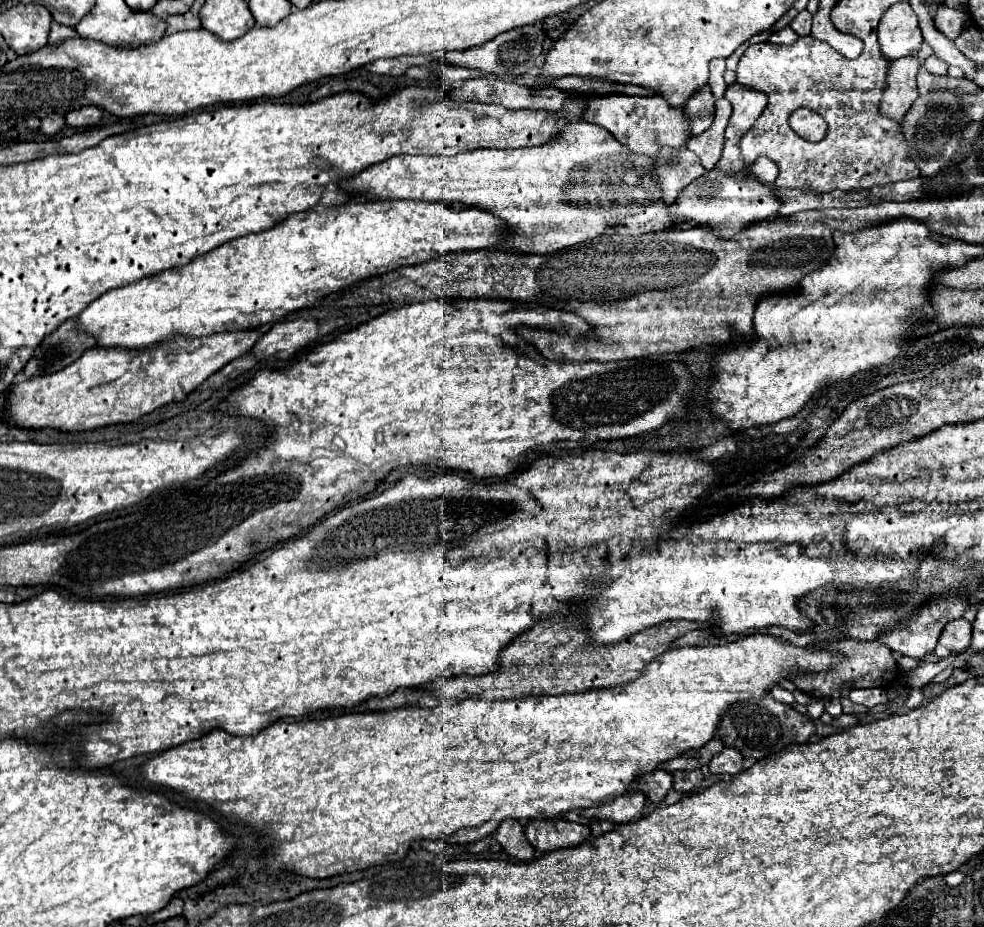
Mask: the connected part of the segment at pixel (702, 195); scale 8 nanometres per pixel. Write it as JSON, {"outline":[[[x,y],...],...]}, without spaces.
{"outline":[[[712,169],[696,179],[696,183],[690,183],[686,189],[680,191],[674,209],[678,209],[682,217],[692,219],[698,225],[712,227],[716,237],[734,239],[746,225],[776,215],[780,209],[780,201],[774,191],[766,183],[762,183],[752,171],[740,171],[732,175]]]}

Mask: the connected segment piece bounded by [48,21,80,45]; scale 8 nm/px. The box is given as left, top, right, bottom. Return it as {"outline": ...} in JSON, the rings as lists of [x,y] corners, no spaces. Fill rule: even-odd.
{"outline":[[[52,23],[52,31],[50,31],[50,37],[48,37],[48,45],[56,45],[56,43],[62,43],[64,39],[76,39],[80,37],[76,33],[74,27],[66,27],[66,25],[60,25],[60,23]]]}

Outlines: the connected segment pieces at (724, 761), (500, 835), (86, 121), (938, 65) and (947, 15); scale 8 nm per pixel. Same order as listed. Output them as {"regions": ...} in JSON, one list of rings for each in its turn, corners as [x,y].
{"regions":[[[[726,747],[722,753],[718,753],[716,757],[712,757],[710,761],[710,771],[712,773],[728,773],[728,775],[736,775],[738,771],[744,769],[744,759],[742,755],[732,749],[732,747]]],[[[504,819],[494,837],[508,855],[518,857],[520,861],[532,861],[536,857],[536,849],[528,843],[524,835],[524,825],[516,819]]],[[[82,107],[80,111],[70,111],[66,115],[66,123],[70,127],[80,127],[80,129],[88,129],[100,123],[102,117],[102,109],[100,107]]],[[[928,57],[928,59],[924,61],[924,67],[926,67],[932,75],[948,75],[948,65],[946,65],[942,59],[938,59],[938,57]]],[[[940,3],[940,5],[936,5],[934,23],[936,23],[936,29],[940,33],[944,33],[948,39],[956,39],[962,33],[962,29],[966,27],[966,23],[968,23],[966,17],[968,17],[966,13],[950,9],[944,3]]]]}

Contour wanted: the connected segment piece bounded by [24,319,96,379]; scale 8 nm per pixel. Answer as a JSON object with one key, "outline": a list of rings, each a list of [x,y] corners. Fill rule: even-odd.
{"outline":[[[68,319],[36,347],[32,359],[24,367],[24,375],[30,379],[56,373],[80,359],[82,353],[94,345],[96,341],[90,335],[76,335],[76,319]]]}

